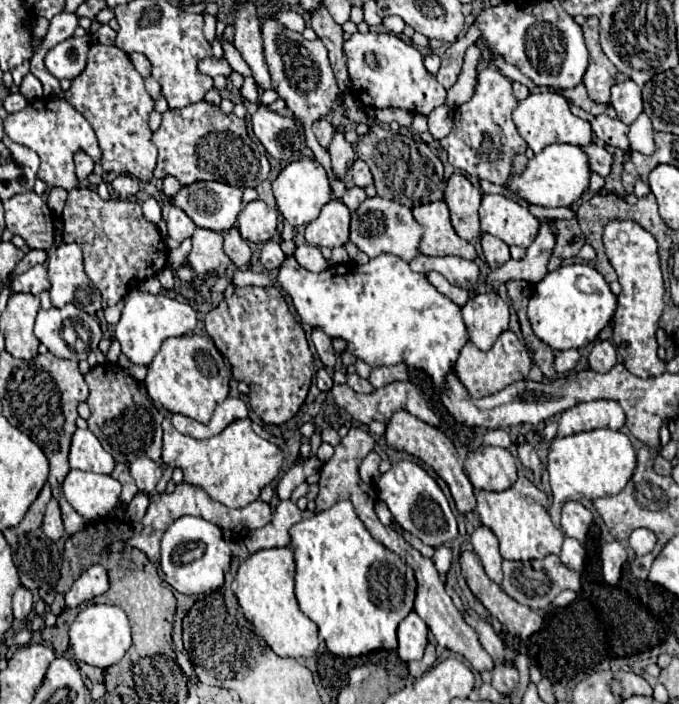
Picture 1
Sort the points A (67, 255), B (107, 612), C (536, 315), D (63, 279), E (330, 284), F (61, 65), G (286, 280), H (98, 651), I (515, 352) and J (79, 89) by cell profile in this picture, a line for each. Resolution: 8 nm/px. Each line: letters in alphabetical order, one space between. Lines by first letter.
A D
B H
C
E G
F
I
J

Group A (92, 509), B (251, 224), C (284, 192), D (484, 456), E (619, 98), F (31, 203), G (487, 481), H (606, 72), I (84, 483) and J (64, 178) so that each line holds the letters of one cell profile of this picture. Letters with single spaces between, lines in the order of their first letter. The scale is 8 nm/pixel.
A I
B
C
D G
E
F
H
J

